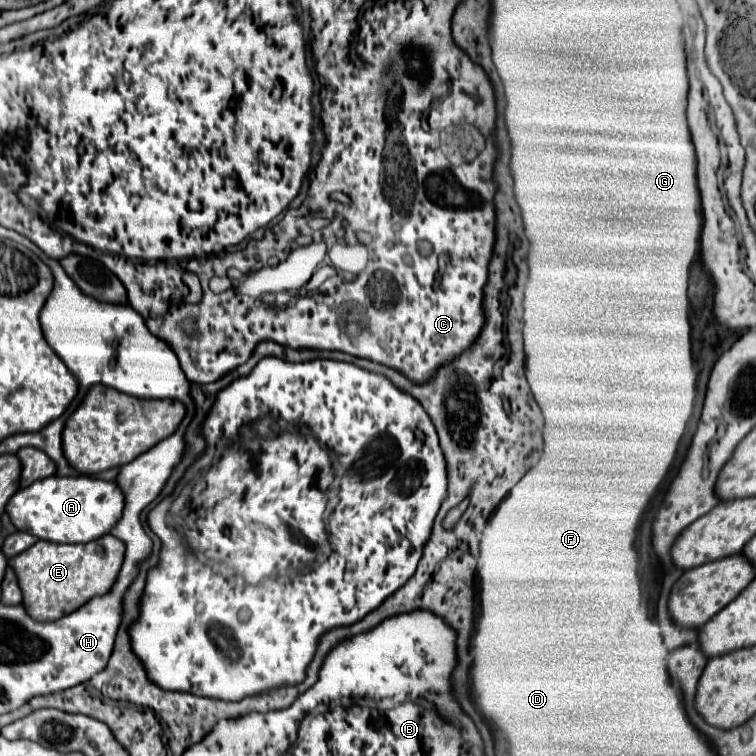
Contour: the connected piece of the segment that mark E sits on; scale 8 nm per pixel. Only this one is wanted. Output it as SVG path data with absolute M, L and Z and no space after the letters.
M103 535L103 539L95 539L95 541L85 543L85 545L57 545L57 543L37 541L31 549L25 549L17 557L9 559L9 567L17 575L19 589L23 593L23 603L21 605L25 607L25 611L37 621L55 621L61 615L67 615L67 613L79 609L91 597L107 593L111 589L117 573L119 573L123 553L125 553L123 543L113 535Z

